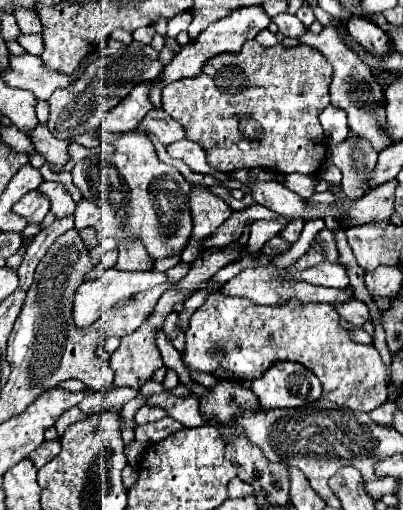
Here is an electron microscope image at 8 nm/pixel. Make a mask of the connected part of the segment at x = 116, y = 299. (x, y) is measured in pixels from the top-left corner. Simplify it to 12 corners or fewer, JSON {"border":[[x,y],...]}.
{"border":[[105,270],[79,286],[73,318],[91,326],[137,292],[169,282],[163,272]]}

